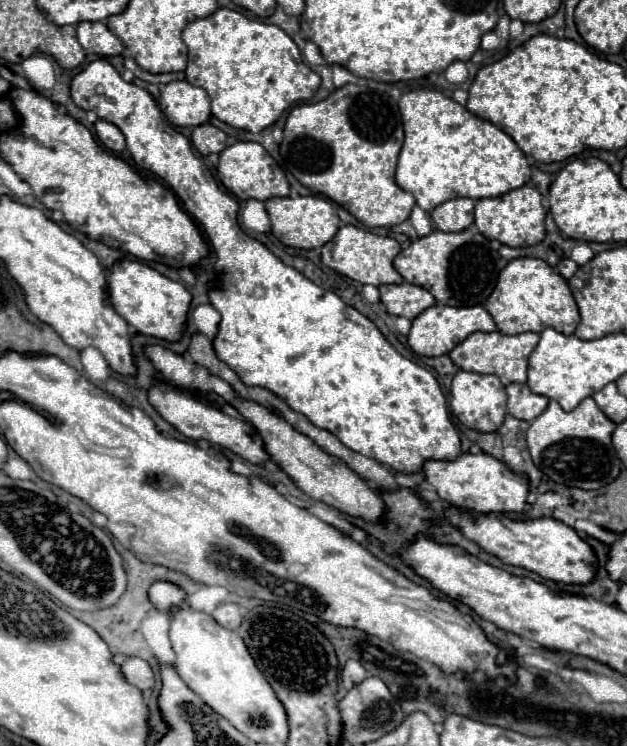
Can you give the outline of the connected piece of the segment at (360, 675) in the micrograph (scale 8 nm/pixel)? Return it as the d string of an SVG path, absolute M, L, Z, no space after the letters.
M347 660L343 670L341 670L341 682L343 682L343 688L353 688L355 684L359 684L359 680L365 680L367 672L365 668L357 662L357 660Z

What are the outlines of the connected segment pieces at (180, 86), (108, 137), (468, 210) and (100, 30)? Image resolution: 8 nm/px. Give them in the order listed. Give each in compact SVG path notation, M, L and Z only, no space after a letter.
M187 80L169 82L161 92L158 104L173 126L199 126L211 118L207 92L191 86Z
M97 120L95 130L97 130L97 136L99 136L99 140L103 142L105 148L109 148L113 152L125 150L125 146L127 146L125 144L125 136L121 134L121 130L115 124L105 122L105 120Z
M453 198L433 208L431 218L443 232L461 232L473 224L473 206L471 198Z
M81 22L77 24L79 44L97 56L115 56L123 52L121 40L103 22Z

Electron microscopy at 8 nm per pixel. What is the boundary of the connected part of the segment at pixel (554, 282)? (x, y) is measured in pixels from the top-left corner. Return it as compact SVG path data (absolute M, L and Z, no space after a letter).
M539 258L511 260L499 274L497 286L487 298L485 308L493 316L501 334L543 332L545 328L555 328L561 334L573 334L579 324L579 308L567 280Z

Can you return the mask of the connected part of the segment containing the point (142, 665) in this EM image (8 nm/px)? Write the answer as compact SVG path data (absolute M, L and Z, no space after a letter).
M127 658L121 664L121 674L129 684L137 686L139 690L153 688L153 684L155 684L155 674L153 674L151 666L141 658Z

